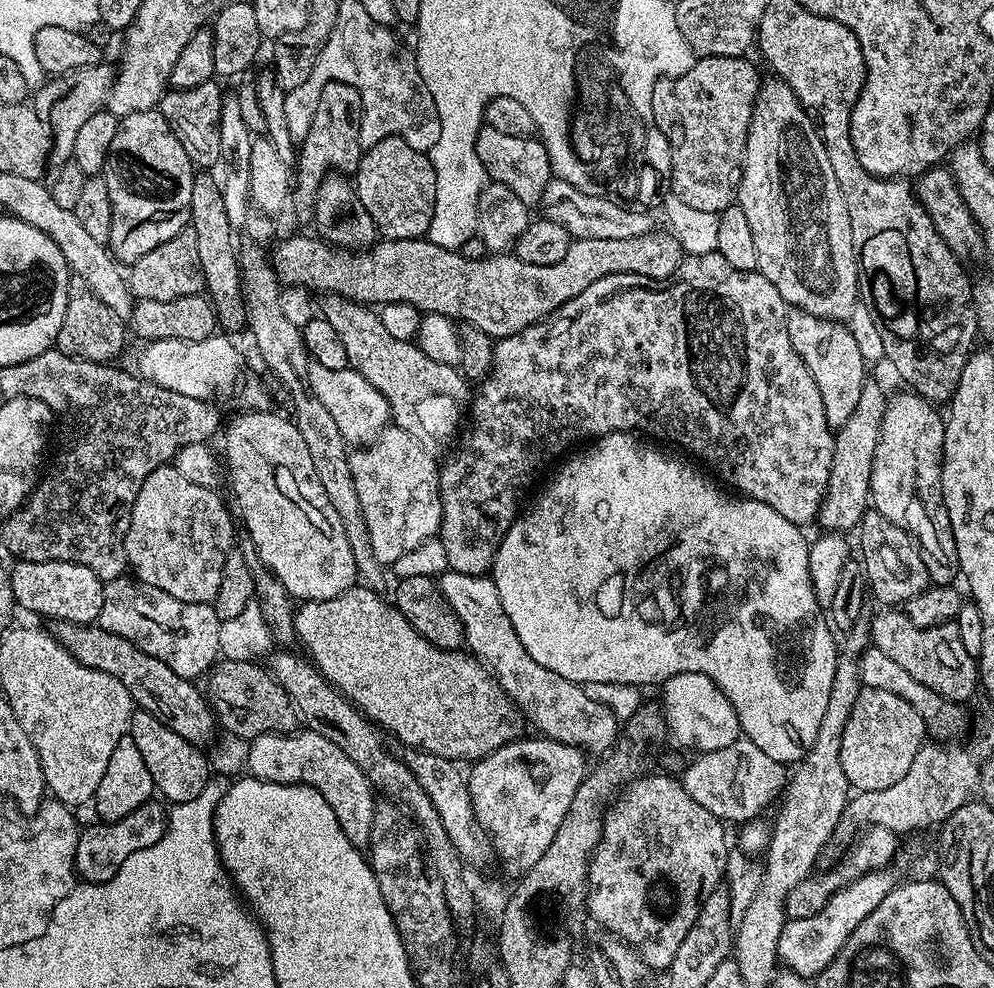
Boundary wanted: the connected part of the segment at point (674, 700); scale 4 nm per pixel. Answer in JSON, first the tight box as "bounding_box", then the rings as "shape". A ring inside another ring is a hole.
{"bounding_box":[662,672,742,753],"shape":[[[687,672],[674,674],[662,685],[664,700],[662,711],[667,731],[684,748],[693,748],[693,753],[722,750],[722,746],[730,746],[730,742],[741,739],[742,733],[738,714],[734,714],[734,706],[722,694],[722,690],[706,674]]]}

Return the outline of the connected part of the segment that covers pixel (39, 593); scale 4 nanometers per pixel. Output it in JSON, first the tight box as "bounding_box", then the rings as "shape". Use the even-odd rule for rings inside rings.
{"bounding_box":[10,560,105,624],"shape":[[[16,560],[11,565],[10,586],[14,590],[17,609],[33,612],[36,616],[49,616],[49,621],[55,622],[65,620],[75,624],[94,624],[99,621],[100,611],[102,610],[102,598],[104,597],[105,581],[94,574],[86,566],[78,566],[74,562],[30,562],[29,560]]]}

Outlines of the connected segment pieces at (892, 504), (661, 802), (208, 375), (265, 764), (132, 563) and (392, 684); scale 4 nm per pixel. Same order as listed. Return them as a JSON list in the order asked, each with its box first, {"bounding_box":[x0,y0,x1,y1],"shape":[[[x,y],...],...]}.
[{"bounding_box":[870,390,960,584],"shape":[[[903,390],[889,399],[884,406],[882,430],[878,438],[878,450],[874,454],[874,466],[870,474],[870,504],[882,513],[894,526],[906,530],[916,541],[926,562],[928,579],[932,584],[957,583],[960,576],[958,546],[954,546],[954,530],[950,526],[950,514],[944,505],[942,494],[942,466],[944,465],[944,422],[945,417],[936,413],[937,405],[931,400],[923,400],[911,390]]]},{"bounding_box":[587,774,725,970],"shape":[[[644,774],[632,780],[615,797],[614,803],[604,813],[604,829],[600,835],[598,846],[592,852],[592,860],[588,864],[587,915],[592,915],[600,923],[599,927],[603,931],[612,932],[626,941],[644,959],[646,966],[650,966],[654,970],[667,970],[670,962],[674,962],[674,954],[678,954],[678,946],[682,946],[682,938],[686,938],[686,930],[690,930],[690,926],[694,926],[694,918],[698,918],[700,904],[704,901],[710,886],[717,883],[716,856],[722,855],[721,857],[723,857],[725,855],[724,828],[725,825],[722,821],[714,814],[710,814],[710,810],[706,810],[704,806],[698,806],[698,802],[694,802],[694,798],[690,798],[690,794],[686,794],[684,785],[679,779],[671,780],[668,776],[647,776]]]},{"bounding_box":[135,334,273,411],"shape":[[[214,334],[198,342],[166,338],[145,343],[136,360],[135,371],[141,380],[148,380],[151,384],[157,384],[171,392],[186,394],[186,398],[216,402],[219,401],[219,396],[236,395],[241,409],[269,411],[273,402],[261,377],[256,374],[247,376],[244,373],[244,356],[227,339],[231,340],[227,335]]]},{"bounding_box":[247,730,378,849],"shape":[[[297,730],[287,734],[267,732],[257,736],[248,745],[247,771],[258,780],[269,780],[275,784],[305,784],[318,790],[318,794],[322,794],[322,798],[326,798],[326,802],[330,802],[330,810],[334,810],[334,818],[338,818],[338,826],[342,826],[346,838],[350,838],[350,842],[354,842],[356,848],[367,849],[370,838],[370,822],[374,820],[374,810],[378,803],[374,797],[373,786],[366,778],[366,774],[362,774],[362,770],[358,770],[358,766],[354,766],[354,762],[350,762],[350,758],[338,746],[334,746],[328,738],[309,730]]]},{"bounding_box":[124,466,234,604],"shape":[[[165,466],[154,470],[154,474],[150,474],[146,478],[146,482],[142,482],[142,490],[138,490],[138,498],[134,498],[134,510],[130,514],[130,526],[126,530],[126,538],[124,539],[124,552],[128,556],[128,568],[134,573],[135,579],[150,586],[158,586],[158,590],[166,590],[166,594],[178,598],[178,602],[212,604],[215,601],[218,594],[218,582],[222,582],[222,566],[226,566],[228,553],[233,551],[234,548],[234,540],[232,544],[232,516],[228,513],[227,506],[220,501],[218,493],[219,491],[190,482],[173,466]]]},{"bounding_box":[294,586,522,762],"shape":[[[353,586],[345,590],[342,594],[338,594],[334,598],[326,598],[325,600],[305,600],[295,609],[294,619],[296,621],[296,640],[302,647],[308,648],[307,655],[310,657],[312,664],[315,665],[317,671],[321,673],[347,699],[351,701],[353,707],[357,708],[372,722],[379,726],[385,733],[389,732],[392,736],[397,736],[402,743],[408,744],[409,749],[419,750],[421,753],[430,756],[441,756],[447,760],[455,760],[457,762],[475,762],[481,756],[488,756],[494,750],[498,750],[502,746],[506,746],[510,741],[517,739],[521,735],[520,723],[522,717],[519,708],[512,703],[506,693],[502,690],[502,686],[497,682],[496,677],[476,659],[475,656],[464,650],[453,650],[451,648],[436,648],[422,634],[418,634],[418,630],[414,630],[414,626],[410,626],[410,622],[406,622],[406,618],[391,603],[388,604],[382,600],[377,591],[371,587]]]}]

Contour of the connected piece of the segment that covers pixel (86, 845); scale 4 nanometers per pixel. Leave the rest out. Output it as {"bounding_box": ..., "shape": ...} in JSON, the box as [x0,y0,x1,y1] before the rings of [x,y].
{"bounding_box":[76,798,169,884],"shape":[[[153,798],[147,804],[138,806],[134,814],[126,814],[126,818],[95,822],[87,828],[81,827],[76,851],[76,875],[85,884],[105,884],[118,874],[122,862],[130,858],[138,850],[146,850],[146,846],[154,846],[154,842],[162,839],[168,831],[169,809],[159,799]]]}

